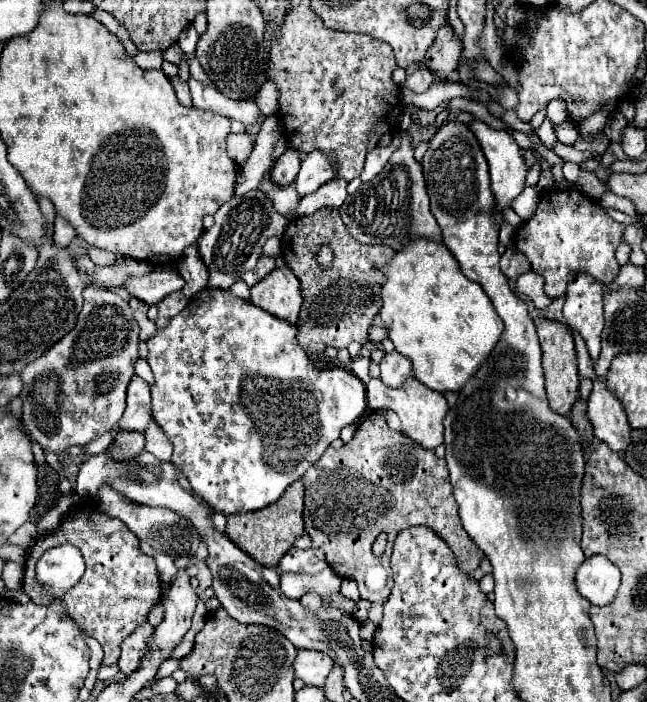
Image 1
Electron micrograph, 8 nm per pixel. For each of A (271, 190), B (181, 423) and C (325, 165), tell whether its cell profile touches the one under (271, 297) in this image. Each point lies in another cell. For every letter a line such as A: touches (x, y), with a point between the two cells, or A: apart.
A: apart
B: touches (271, 313)
C: apart

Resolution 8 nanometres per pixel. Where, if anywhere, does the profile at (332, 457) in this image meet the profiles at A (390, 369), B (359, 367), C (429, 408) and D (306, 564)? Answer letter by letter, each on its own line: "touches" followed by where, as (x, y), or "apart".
A: apart
B: apart
C: touches (416, 441)
D: touches (323, 552)

